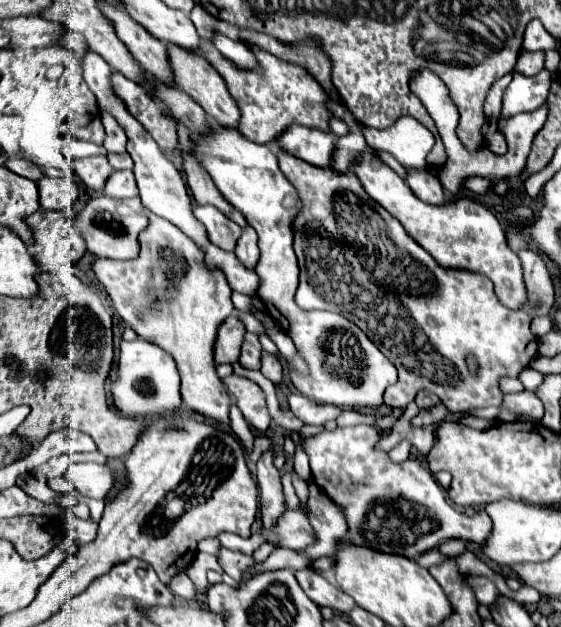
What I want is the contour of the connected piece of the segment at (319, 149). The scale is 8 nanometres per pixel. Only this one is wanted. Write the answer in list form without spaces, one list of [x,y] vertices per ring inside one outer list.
[[[293,123],[289,125],[289,129],[285,129],[285,133],[281,133],[281,137],[277,139],[277,147],[311,165],[331,165],[335,139],[337,137],[333,133],[323,133]]]

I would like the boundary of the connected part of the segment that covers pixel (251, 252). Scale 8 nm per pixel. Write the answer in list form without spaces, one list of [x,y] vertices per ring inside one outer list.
[[[247,227],[243,231],[241,239],[237,241],[235,255],[241,263],[247,265],[247,269],[255,269],[255,265],[259,261],[259,247],[257,247],[257,233],[253,227]]]

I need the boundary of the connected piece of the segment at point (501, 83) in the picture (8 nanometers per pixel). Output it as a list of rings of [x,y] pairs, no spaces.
[[[507,73],[505,77],[501,77],[499,81],[495,81],[495,83],[491,85],[491,89],[489,89],[487,97],[485,97],[485,105],[483,105],[483,113],[485,113],[487,119],[493,121],[493,117],[495,117],[497,111],[501,109],[501,97],[503,97],[505,87],[511,83],[511,79],[513,79],[513,75]]]

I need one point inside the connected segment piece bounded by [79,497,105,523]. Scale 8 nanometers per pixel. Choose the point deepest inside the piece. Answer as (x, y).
(96, 507)

